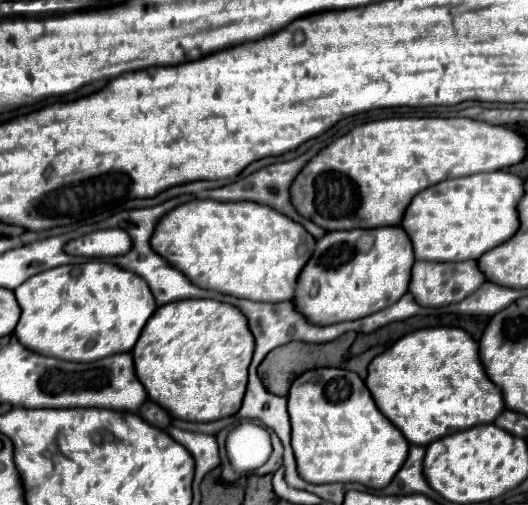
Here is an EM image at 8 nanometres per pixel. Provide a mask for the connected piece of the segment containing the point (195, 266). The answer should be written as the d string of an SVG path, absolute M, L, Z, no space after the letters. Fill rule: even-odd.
M190 200L160 218L150 246L200 288L254 302L284 302L294 298L294 282L312 254L314 238L264 204Z

